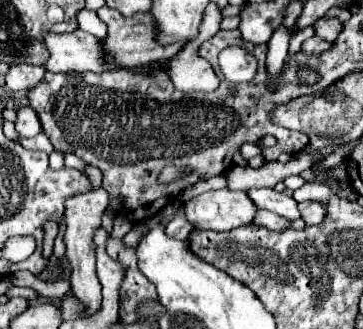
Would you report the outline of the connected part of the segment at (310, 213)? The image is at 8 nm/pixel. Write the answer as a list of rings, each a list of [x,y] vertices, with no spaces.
[[[305,201],[299,203],[299,213],[301,213],[301,219],[305,221],[305,225],[317,225],[323,221],[323,205],[321,203],[315,203],[315,201]]]

